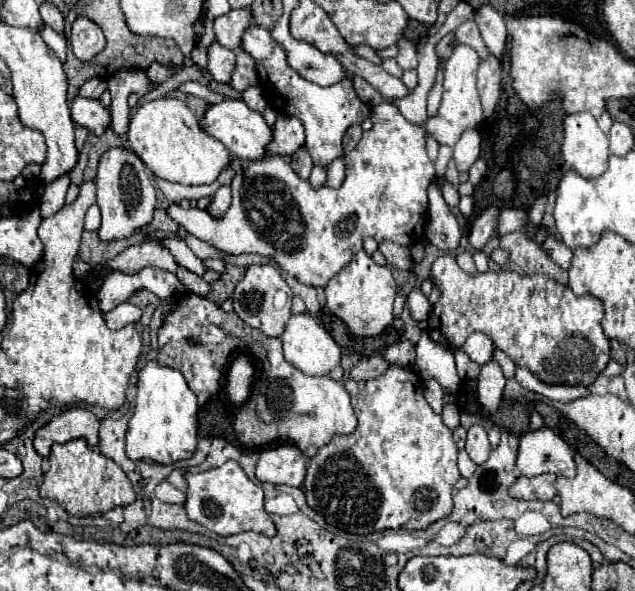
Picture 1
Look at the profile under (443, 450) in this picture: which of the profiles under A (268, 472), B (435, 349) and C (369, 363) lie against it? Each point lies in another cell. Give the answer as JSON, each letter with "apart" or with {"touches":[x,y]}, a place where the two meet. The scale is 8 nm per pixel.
{"A":{"touches":[305,473]},"B":{"touches":[418,374]},"C":{"touches":[380,375]}}

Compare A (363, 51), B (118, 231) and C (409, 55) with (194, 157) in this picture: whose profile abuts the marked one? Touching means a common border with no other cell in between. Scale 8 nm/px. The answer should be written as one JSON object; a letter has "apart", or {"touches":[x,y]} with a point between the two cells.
{"A":"apart","B":{"touches":[140,159]},"C":"apart"}

